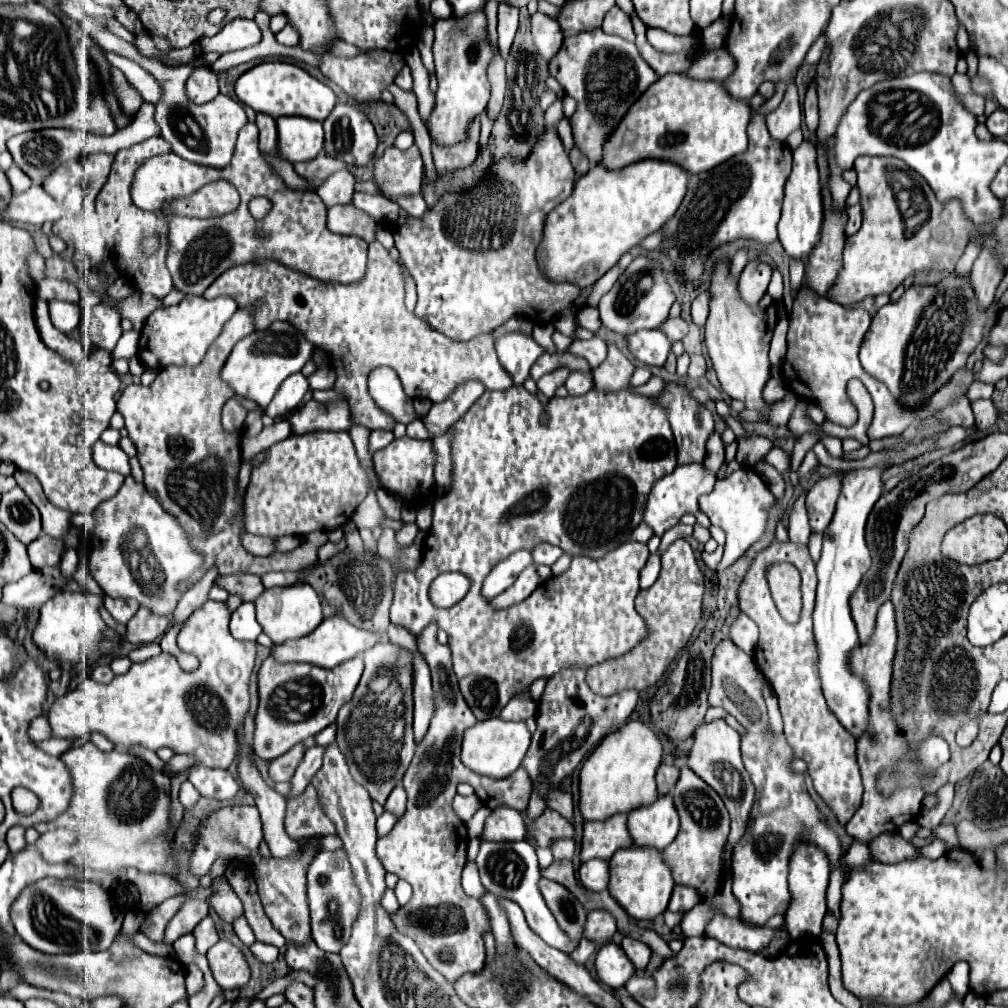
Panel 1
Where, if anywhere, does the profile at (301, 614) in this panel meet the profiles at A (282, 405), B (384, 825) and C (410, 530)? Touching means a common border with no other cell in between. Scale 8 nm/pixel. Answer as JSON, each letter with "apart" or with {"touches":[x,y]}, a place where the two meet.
{"A":"apart","B":"apart","C":"apart"}

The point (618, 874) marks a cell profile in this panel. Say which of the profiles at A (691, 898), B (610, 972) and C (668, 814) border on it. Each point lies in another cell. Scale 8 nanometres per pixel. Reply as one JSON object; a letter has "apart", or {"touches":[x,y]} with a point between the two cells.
{"A":{"touches":[670,896]},"B":"apart","C":{"touches":[647,847]}}

